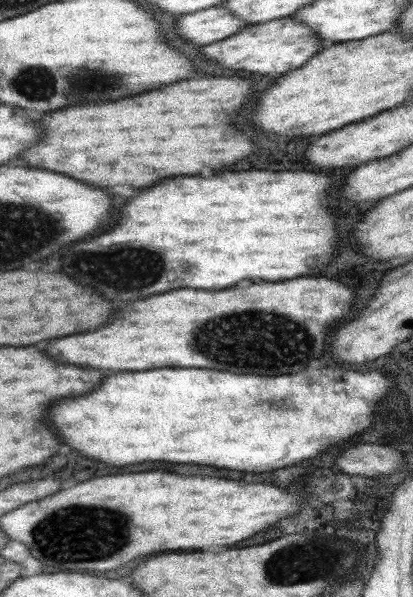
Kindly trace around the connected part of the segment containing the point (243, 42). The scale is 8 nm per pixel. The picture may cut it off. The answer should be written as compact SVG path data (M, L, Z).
M287 16L279 20L246 25L237 33L221 41L199 47L198 51L221 67L229 67L233 71L243 69L249 73L261 73L261 75L275 79L277 75L293 71L305 64L311 56L321 50L319 43L321 40L317 40L317 36L313 34L313 30L307 24L301 24L293 20L291 16Z

